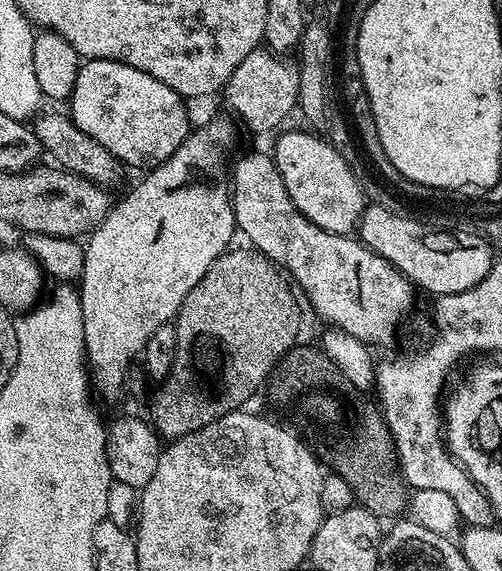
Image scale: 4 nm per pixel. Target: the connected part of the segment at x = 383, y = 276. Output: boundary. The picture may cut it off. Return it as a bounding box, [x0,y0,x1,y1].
[230,149,417,345]

